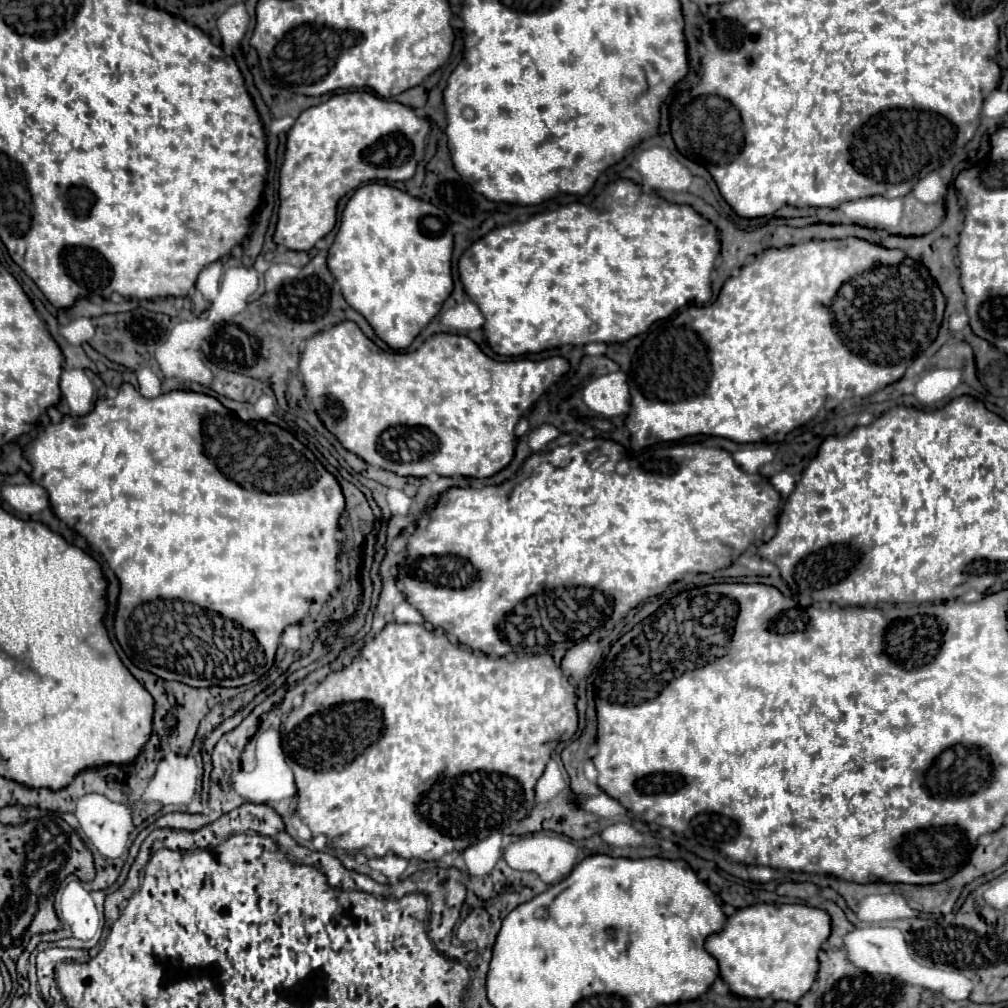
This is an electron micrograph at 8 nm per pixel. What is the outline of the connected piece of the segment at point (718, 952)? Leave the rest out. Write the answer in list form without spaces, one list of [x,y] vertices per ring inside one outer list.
[[[750,905],[738,909],[730,915],[720,933],[706,937],[706,951],[718,961],[718,971],[722,981],[728,985],[732,995],[746,999],[766,999],[772,997],[776,1001],[798,1001],[818,975],[818,949],[826,943],[830,935],[830,915],[822,909],[806,907],[806,905]]]

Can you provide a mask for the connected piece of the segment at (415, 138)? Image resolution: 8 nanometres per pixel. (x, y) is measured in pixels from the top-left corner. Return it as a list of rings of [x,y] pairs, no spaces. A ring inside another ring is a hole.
[[[352,91],[332,95],[326,103],[308,107],[300,113],[286,139],[286,153],[280,169],[280,209],[274,231],[274,243],[290,251],[310,251],[318,239],[330,233],[336,225],[336,203],[348,191],[364,181],[388,179],[406,181],[414,175],[416,163],[424,157],[424,141],[430,133],[430,123],[416,117],[414,109],[380,99],[366,91]]]

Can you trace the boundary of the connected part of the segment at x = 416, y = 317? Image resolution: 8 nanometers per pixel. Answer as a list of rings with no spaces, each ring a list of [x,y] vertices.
[[[366,183],[358,187],[342,209],[340,229],[328,249],[326,265],[334,275],[346,303],[356,309],[372,325],[374,333],[394,351],[406,349],[414,337],[438,315],[442,303],[452,293],[450,275],[452,229],[446,215],[432,203],[410,197],[390,185]]]

